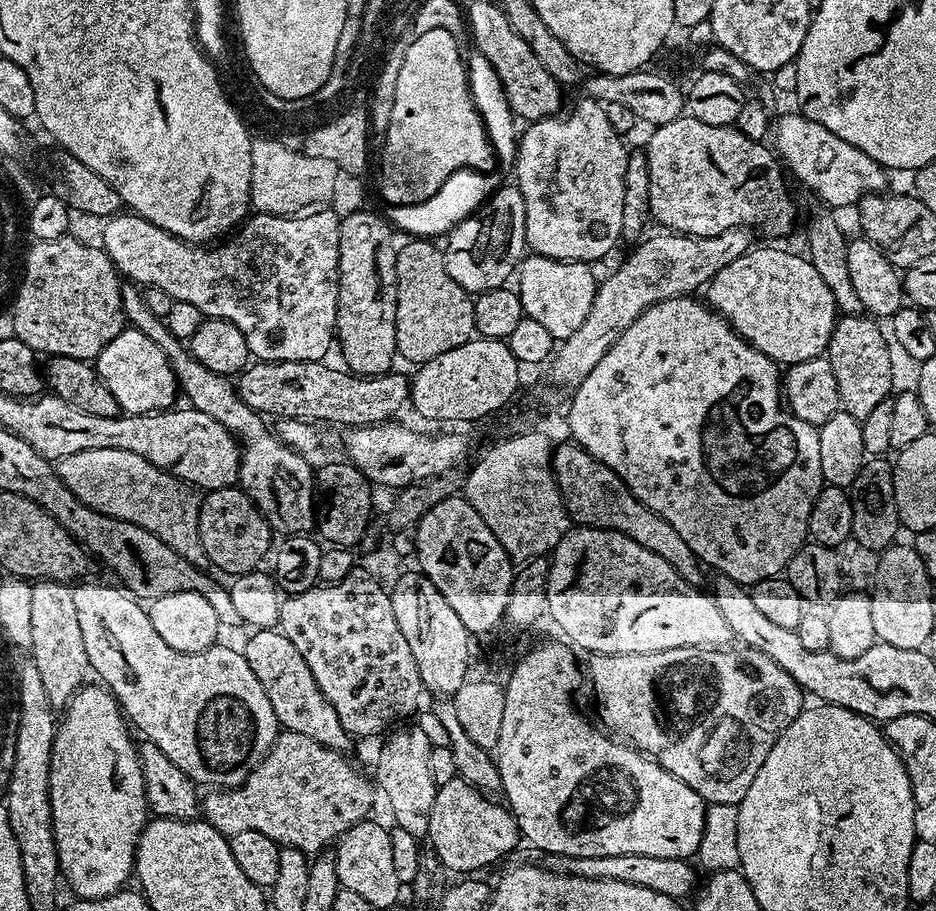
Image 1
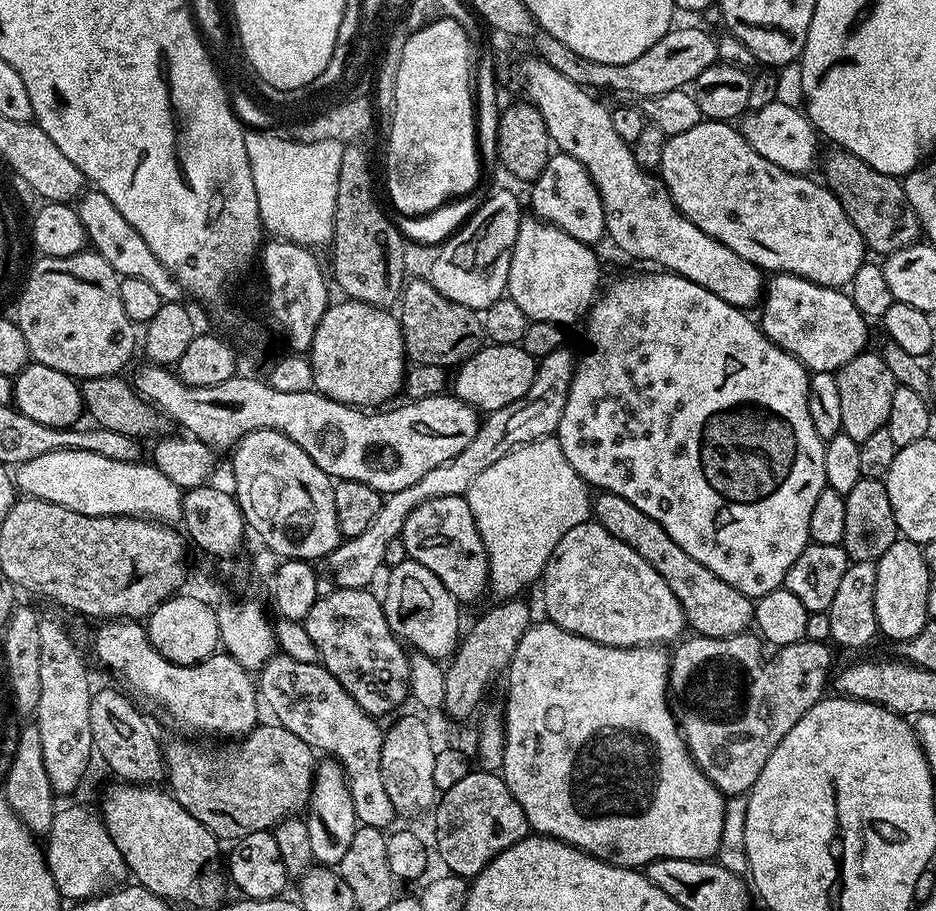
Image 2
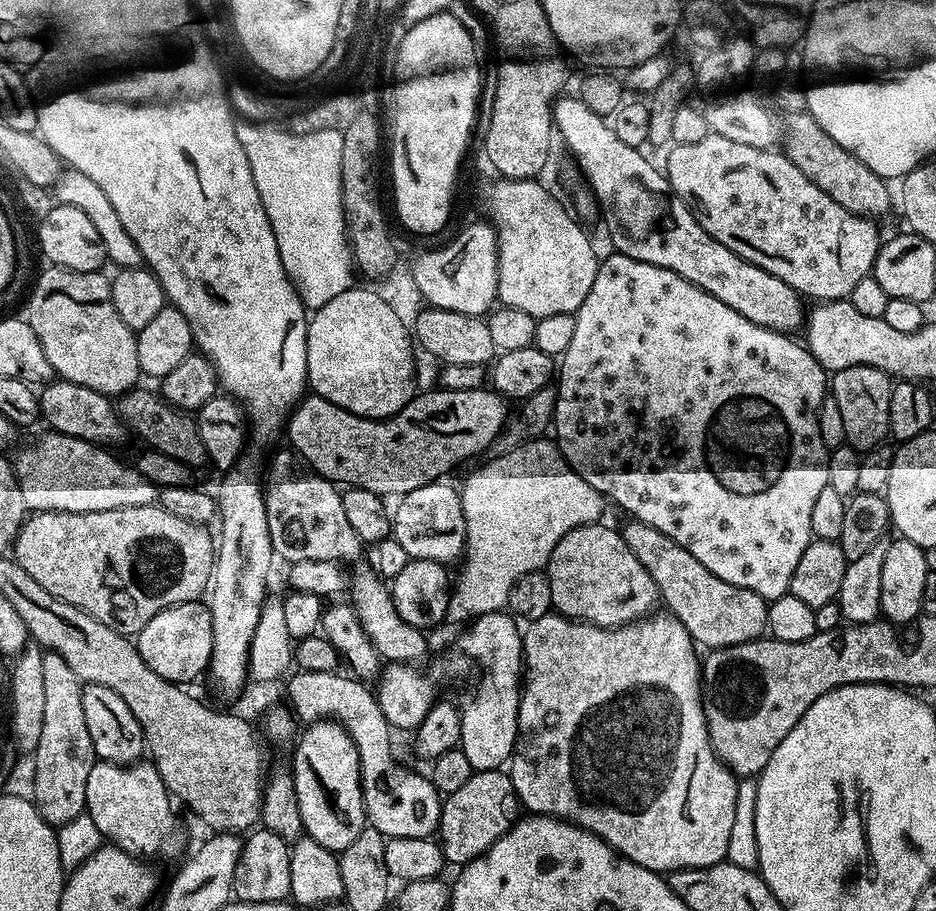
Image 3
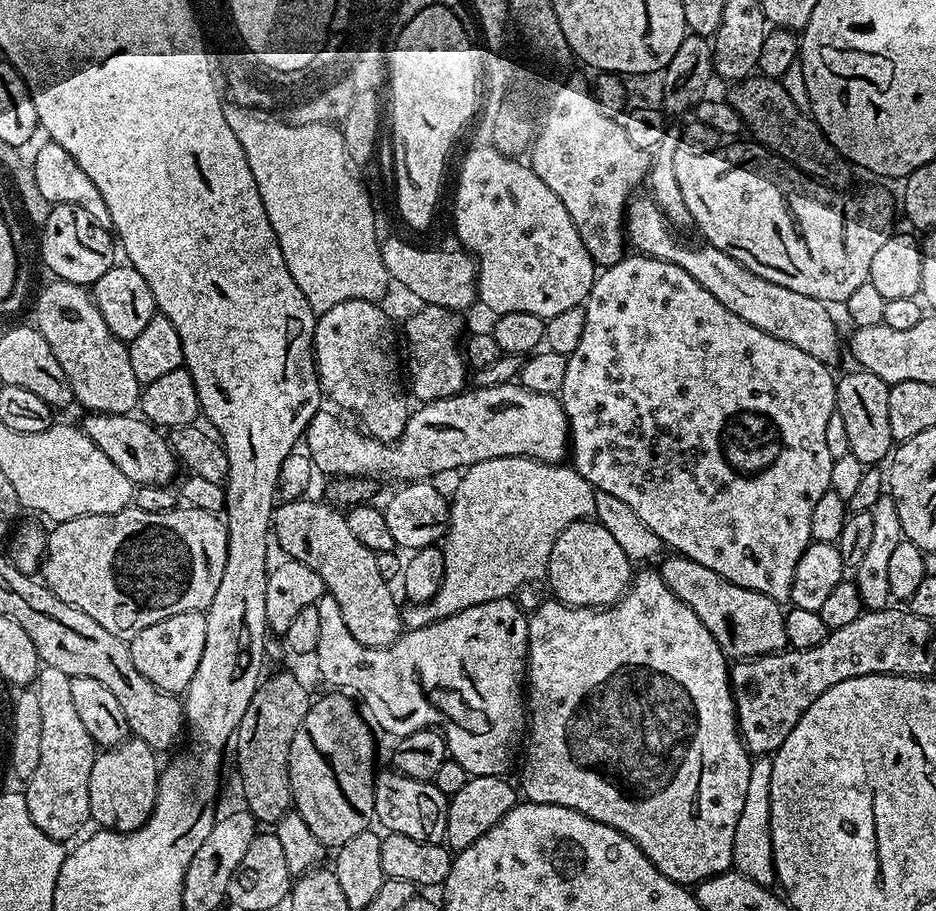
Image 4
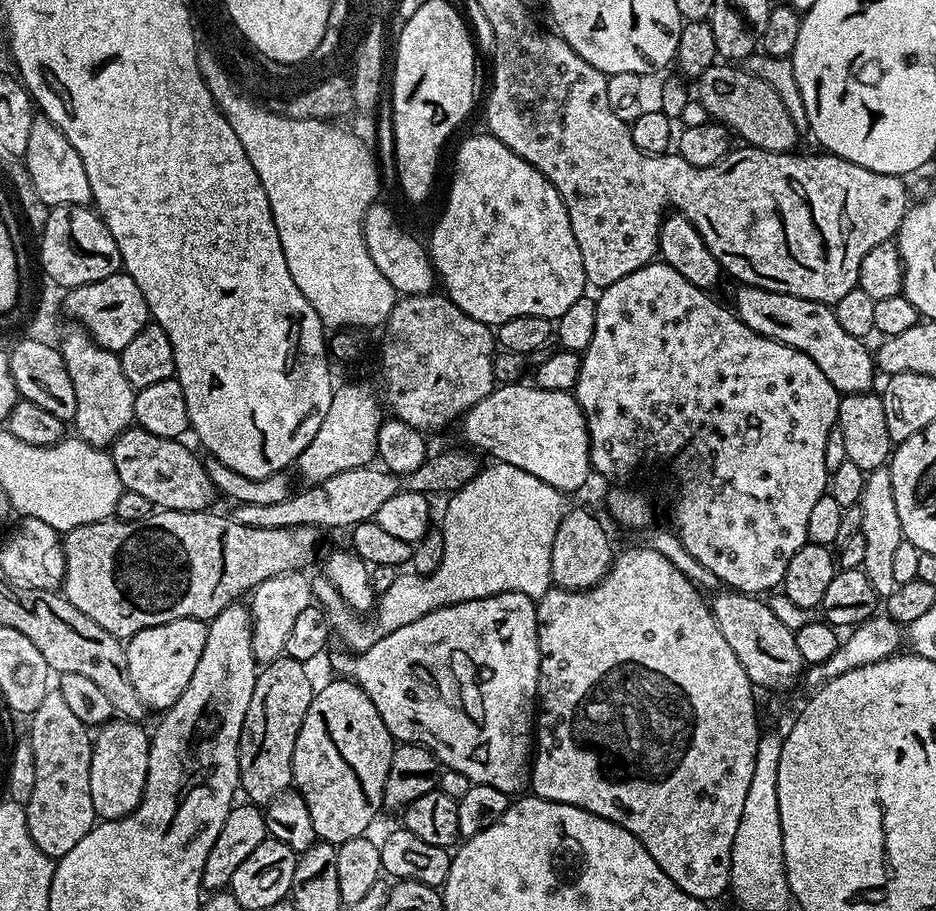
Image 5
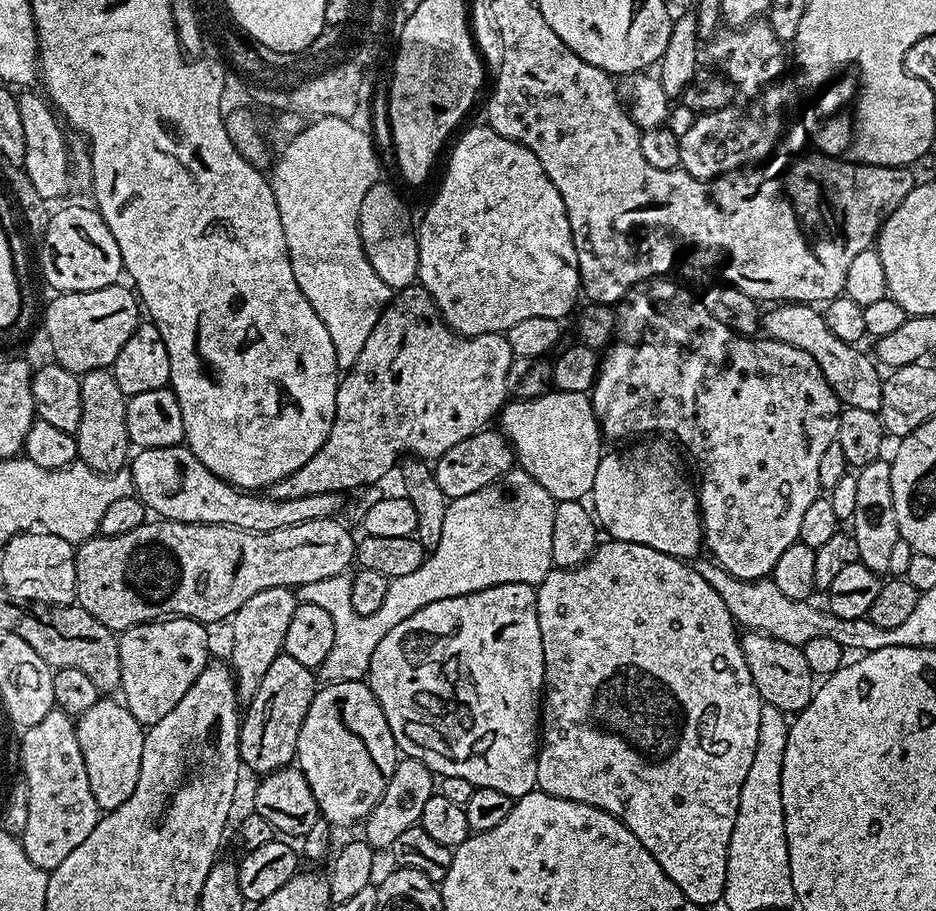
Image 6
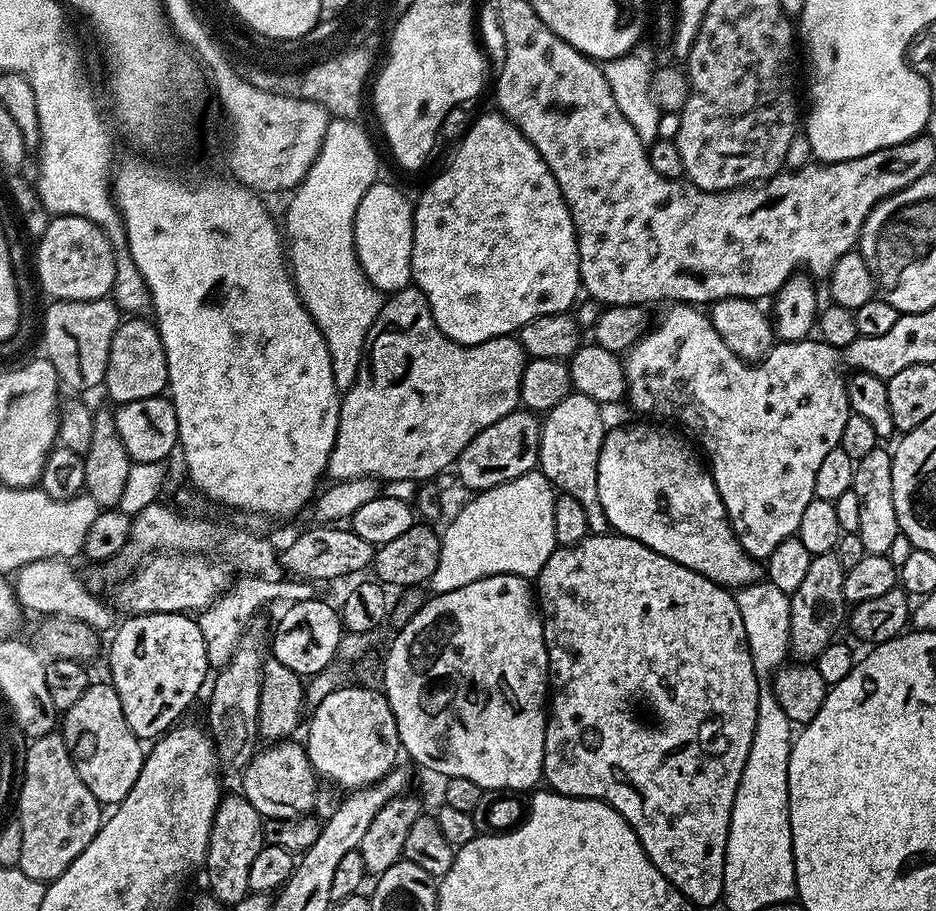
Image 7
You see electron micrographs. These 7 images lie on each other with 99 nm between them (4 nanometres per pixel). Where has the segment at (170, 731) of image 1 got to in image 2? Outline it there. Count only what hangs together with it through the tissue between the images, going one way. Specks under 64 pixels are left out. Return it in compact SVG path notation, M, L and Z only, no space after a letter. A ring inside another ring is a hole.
M112 618L109 620L112 621L109 624L102 625L97 630L96 637L92 640L92 648L96 651L97 658L114 675L121 676L124 679L125 686L123 685L123 687L129 693L137 692L142 699L157 704L172 719L173 726L182 731L179 733L201 732L204 736L243 738L256 727L261 719L260 712L262 713L261 705L258 703L257 681L254 679L253 673L244 669L232 656L217 654L208 656L197 664L175 664L166 658L162 658L162 654L158 654L158 650L154 650L154 646L148 637L148 629L143 623L127 618Z

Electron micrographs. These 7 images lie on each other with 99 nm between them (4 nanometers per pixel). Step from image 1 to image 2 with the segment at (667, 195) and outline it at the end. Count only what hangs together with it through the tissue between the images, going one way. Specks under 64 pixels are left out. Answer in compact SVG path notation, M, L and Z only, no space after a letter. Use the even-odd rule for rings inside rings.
M701 119L700 124L691 130L667 137L658 176L667 186L676 209L690 218L698 230L730 246L734 254L746 258L761 270L770 268L774 274L804 276L815 284L844 290L866 263L862 234L858 234L854 222L850 222L832 189L823 183L815 184L811 175L787 172L768 162L754 150L739 127L731 123Z

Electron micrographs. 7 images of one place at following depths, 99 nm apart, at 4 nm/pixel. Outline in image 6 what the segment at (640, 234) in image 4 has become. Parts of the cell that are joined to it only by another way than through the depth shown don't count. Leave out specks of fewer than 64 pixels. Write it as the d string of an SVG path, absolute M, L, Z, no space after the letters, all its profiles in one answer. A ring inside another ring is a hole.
M780 302L769 312L765 311L762 316L762 328L771 339L780 340L784 344L794 346L798 350L806 350L818 362L822 374L828 385L834 390L834 394L840 400L841 405L858 410L870 410L879 413L882 406L882 379L881 369L877 361L871 355L868 356L854 344L842 342L830 332L830 326L826 326L824 313L819 307L799 302Z

